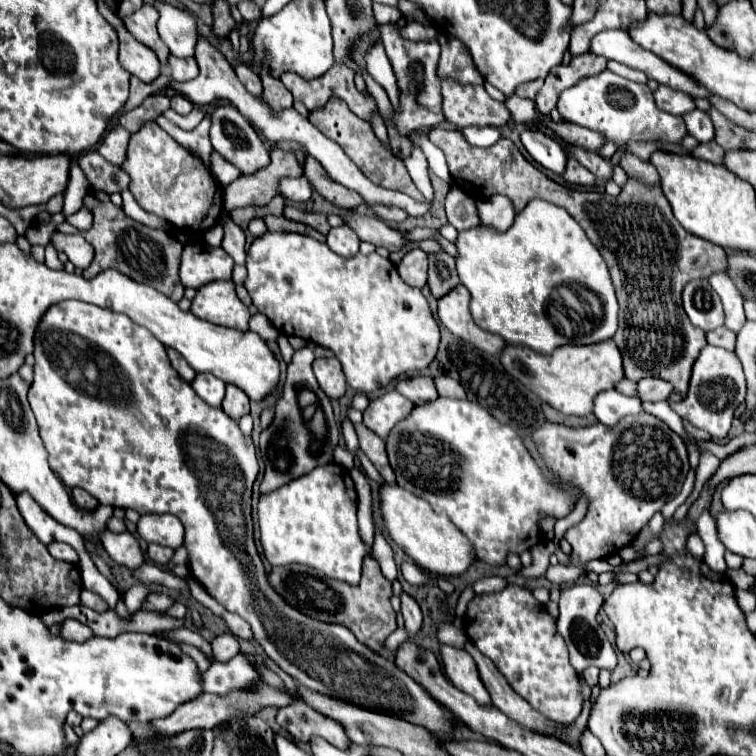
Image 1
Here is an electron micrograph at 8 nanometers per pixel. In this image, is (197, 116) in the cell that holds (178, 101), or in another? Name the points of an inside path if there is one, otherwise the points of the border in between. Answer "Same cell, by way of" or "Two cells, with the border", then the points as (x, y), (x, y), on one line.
Two cells, with the border (171, 108), (174, 109), (174, 111), (176, 111), (176, 113), (179, 113), (180, 115), (188, 115), (194, 109), (195, 106)

